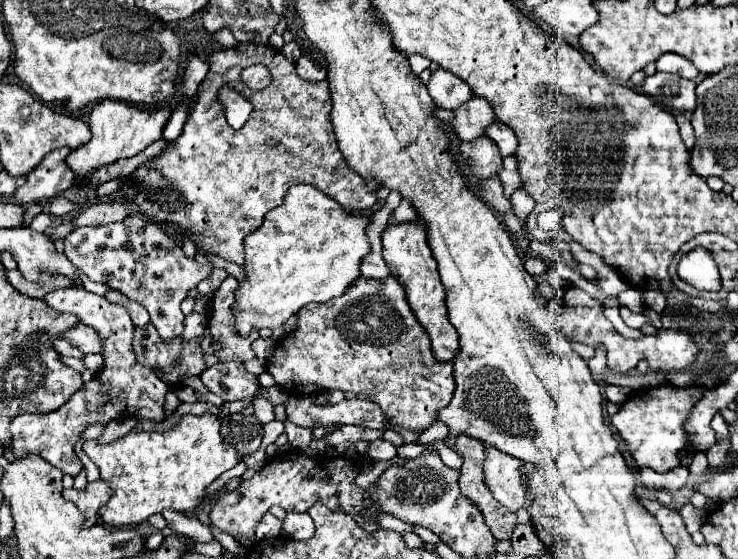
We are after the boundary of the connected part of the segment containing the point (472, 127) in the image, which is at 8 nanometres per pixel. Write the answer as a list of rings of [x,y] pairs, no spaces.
[[[472,97],[454,113],[456,117],[450,125],[462,141],[474,141],[478,135],[484,135],[486,127],[490,127],[496,121],[494,107],[482,97]]]

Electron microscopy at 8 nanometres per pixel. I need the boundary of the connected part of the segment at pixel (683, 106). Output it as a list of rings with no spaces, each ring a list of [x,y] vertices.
[[[656,73],[644,81],[644,91],[650,97],[656,97],[664,103],[664,109],[670,111],[694,111],[696,107],[696,83],[686,81],[678,75]]]

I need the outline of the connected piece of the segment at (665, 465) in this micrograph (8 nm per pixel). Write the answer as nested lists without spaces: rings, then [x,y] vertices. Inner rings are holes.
[[[658,385],[658,387],[640,389],[636,393],[632,393],[620,405],[618,413],[610,419],[610,423],[618,429],[620,437],[628,443],[628,451],[640,469],[648,467],[656,473],[666,473],[680,465],[680,455],[690,445],[684,425],[690,417],[692,407],[702,399],[702,395],[706,391],[708,391],[706,387],[674,389],[672,385]],[[672,391],[676,395],[668,397],[668,393],[672,393]]]

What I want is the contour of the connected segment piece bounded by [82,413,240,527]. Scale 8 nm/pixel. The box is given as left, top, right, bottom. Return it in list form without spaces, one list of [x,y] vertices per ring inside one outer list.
[[[210,413],[184,415],[176,427],[164,433],[128,433],[106,445],[86,441],[82,449],[98,465],[100,477],[108,481],[114,491],[108,503],[100,509],[100,517],[110,527],[140,525],[154,513],[162,513],[166,509],[194,509],[202,503],[210,483],[240,463],[240,453],[224,443],[220,421]]]

